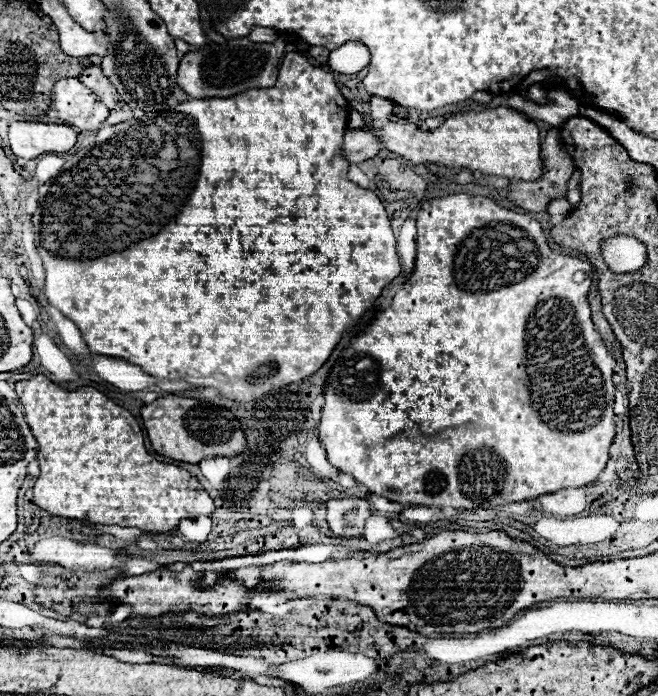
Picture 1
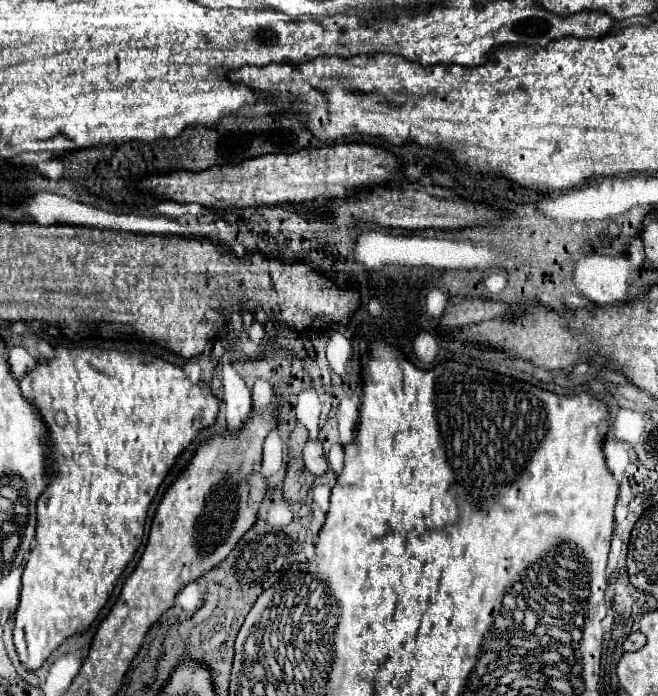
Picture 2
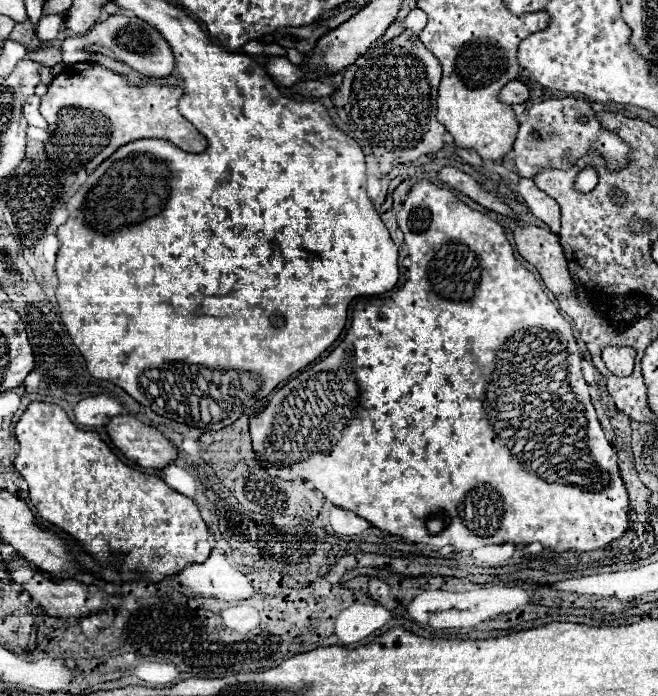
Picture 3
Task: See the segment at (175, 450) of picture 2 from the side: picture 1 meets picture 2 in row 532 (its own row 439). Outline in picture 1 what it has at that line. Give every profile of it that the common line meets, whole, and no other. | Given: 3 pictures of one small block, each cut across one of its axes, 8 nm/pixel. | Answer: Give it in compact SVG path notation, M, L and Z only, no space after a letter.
M44 374L30 380L16 382L16 394L24 406L26 422L38 442L40 476L34 484L34 502L64 518L80 518L92 524L140 528L144 532L168 534L178 528L180 520L194 520L214 512L214 500L186 470L154 460L144 446L144 436L138 420L126 410L116 406L102 392L84 386L76 392L66 392L50 382Z

